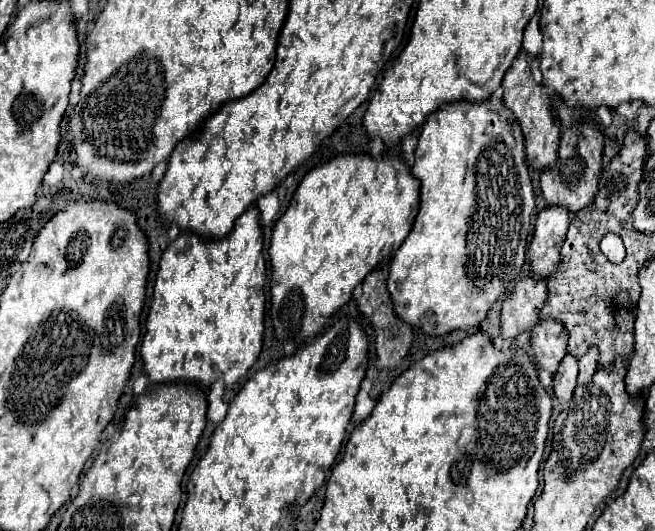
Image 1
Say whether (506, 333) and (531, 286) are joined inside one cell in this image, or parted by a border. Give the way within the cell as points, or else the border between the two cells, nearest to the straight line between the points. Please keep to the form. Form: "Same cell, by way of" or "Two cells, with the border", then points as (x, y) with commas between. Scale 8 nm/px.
Same cell, by way of (520, 288)

